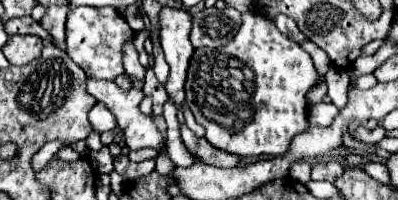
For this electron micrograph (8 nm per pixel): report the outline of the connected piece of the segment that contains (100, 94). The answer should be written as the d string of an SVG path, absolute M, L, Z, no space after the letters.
M88 79L88 89L100 103L104 103L114 113L116 123L124 131L126 145L130 149L134 151L144 147L162 149L166 145L150 115L138 111L140 101L144 99L142 89L122 91L116 87L114 81L94 81L94 79Z

